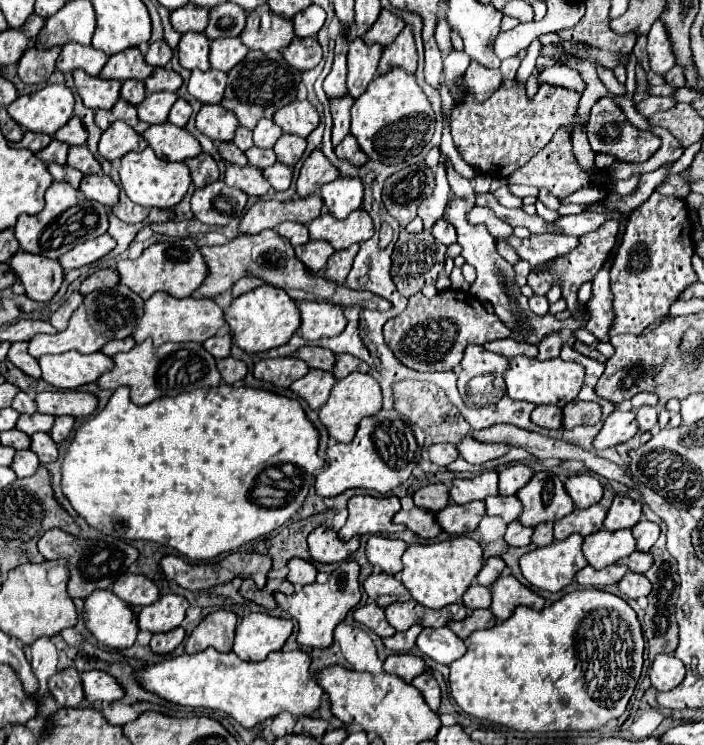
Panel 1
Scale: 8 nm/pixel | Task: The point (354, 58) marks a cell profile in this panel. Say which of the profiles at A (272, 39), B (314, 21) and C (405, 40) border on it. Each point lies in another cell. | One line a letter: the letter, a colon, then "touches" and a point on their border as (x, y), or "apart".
A: apart
B: apart
C: touches (378, 61)

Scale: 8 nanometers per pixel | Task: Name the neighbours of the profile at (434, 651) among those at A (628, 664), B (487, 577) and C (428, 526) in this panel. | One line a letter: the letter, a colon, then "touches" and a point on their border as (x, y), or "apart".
A: touches (462, 655)
B: apart
C: apart

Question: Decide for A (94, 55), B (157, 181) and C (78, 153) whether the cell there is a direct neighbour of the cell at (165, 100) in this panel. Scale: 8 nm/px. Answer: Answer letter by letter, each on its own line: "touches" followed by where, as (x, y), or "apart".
A: apart
B: apart
C: apart

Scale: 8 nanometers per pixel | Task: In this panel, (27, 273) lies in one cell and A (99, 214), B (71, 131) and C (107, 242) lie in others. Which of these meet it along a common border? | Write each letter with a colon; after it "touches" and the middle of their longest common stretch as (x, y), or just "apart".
A: touches (39, 254)
B: apart
C: touches (61, 266)

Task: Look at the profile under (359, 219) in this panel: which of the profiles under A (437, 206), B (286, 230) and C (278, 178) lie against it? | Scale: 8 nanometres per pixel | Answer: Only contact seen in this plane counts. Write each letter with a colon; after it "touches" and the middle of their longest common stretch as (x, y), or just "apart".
A: apart
B: touches (308, 232)
C: apart

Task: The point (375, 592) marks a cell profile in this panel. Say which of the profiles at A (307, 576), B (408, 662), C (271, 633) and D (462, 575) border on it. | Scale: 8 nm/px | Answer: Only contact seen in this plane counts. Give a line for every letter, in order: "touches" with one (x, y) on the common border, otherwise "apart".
A: apart
B: apart
C: apart
D: touches (405, 587)

